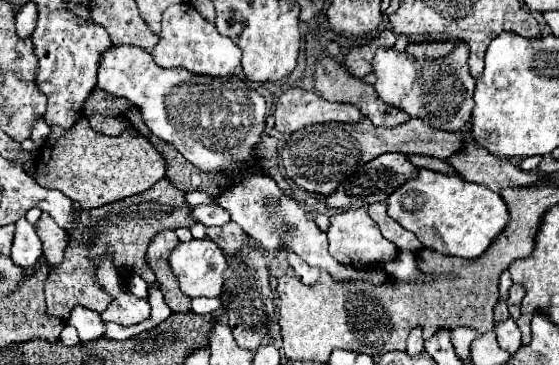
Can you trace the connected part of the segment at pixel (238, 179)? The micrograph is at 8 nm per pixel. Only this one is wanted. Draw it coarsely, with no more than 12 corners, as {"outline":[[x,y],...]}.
{"outline":[[111,47],[97,87],[233,185],[217,203],[261,249],[347,279],[313,213],[257,165],[265,97],[235,75]]}

